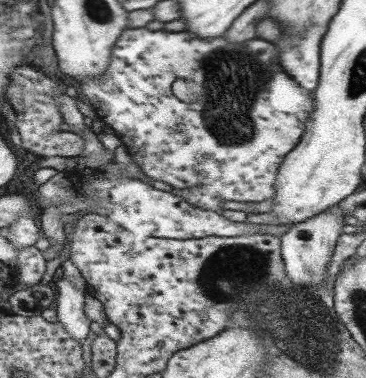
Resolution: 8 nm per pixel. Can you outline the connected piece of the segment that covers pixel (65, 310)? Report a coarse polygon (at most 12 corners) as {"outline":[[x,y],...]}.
{"outline":[[62,278],[57,310],[60,321],[82,343],[92,338],[86,314],[88,293]]}

